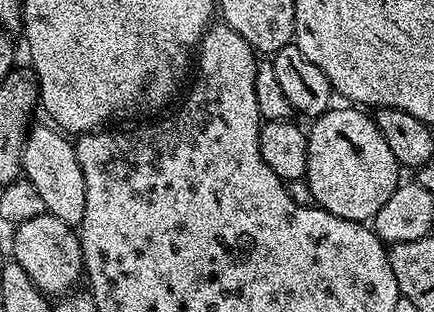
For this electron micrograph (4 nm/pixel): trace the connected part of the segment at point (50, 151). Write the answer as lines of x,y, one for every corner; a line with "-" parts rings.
34,127
26,138
23,150
23,176
32,182
35,190
39,190
39,198
43,198
48,215
80,226
83,222
83,210
87,206
87,190
77,150
74,141
68,135
62,134
56,127
48,127

